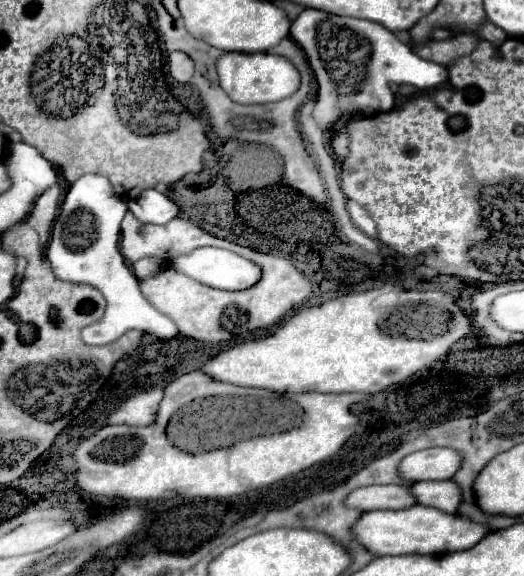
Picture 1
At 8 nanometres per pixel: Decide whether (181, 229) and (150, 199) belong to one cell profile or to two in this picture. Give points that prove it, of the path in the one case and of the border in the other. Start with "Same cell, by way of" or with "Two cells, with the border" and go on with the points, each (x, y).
Two cells, with the border (129, 210), (140, 223), (152, 225), (167, 224), (167, 222), (180, 215)

